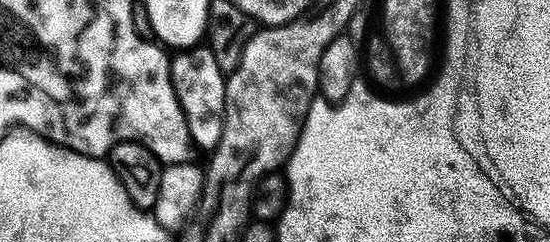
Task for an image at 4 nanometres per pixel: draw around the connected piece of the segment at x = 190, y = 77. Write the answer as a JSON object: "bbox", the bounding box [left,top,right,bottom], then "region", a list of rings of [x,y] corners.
{"bbox":[171,44,227,152],"region":[[[196,44],[178,51],[179,55],[171,58],[171,83],[175,89],[177,100],[183,109],[187,127],[191,133],[191,141],[204,152],[215,149],[221,140],[223,131],[223,113],[225,112],[225,92],[227,83],[225,76],[217,68],[217,60],[206,45]]]}

